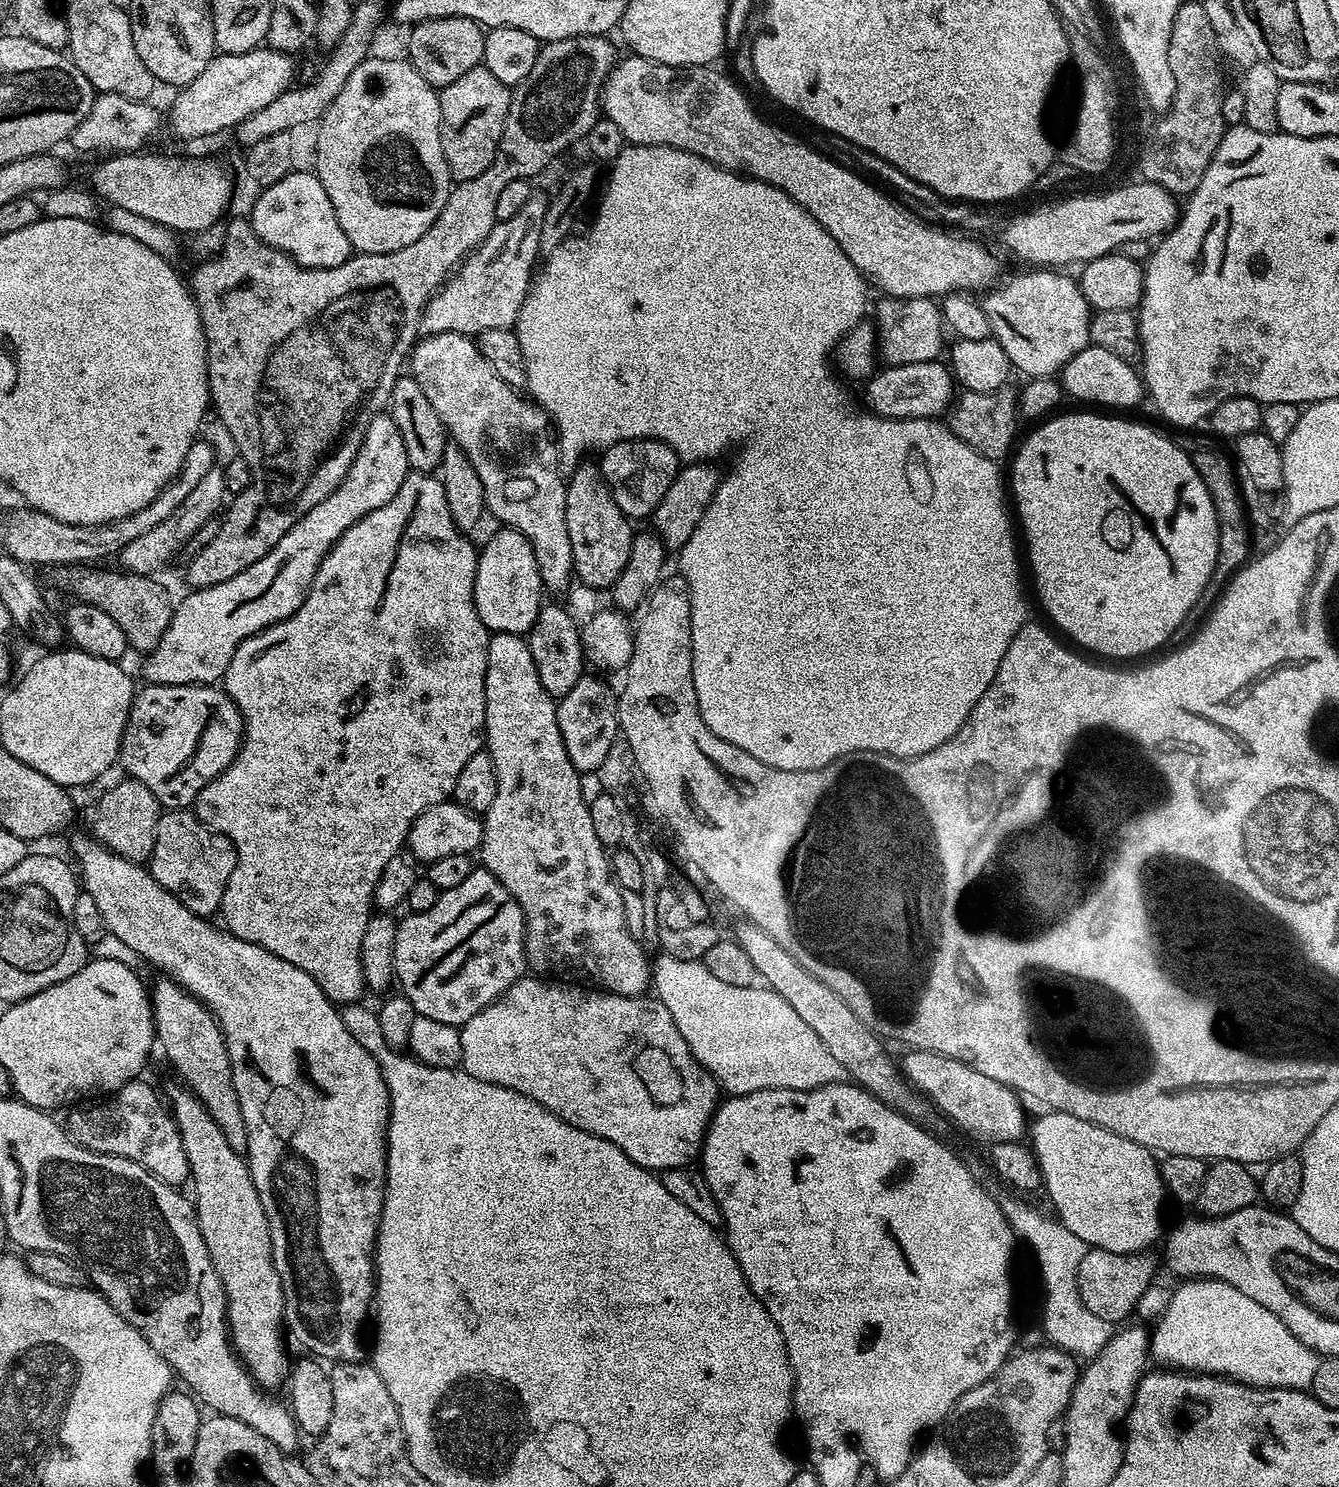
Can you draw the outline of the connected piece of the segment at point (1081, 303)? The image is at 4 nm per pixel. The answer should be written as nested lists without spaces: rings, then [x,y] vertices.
[[[1028,270],[1032,272],[1020,272],[1017,276],[1012,276],[1008,281],[997,283],[995,286],[987,289],[983,293],[982,303],[984,312],[990,318],[990,326],[992,327],[992,336],[1002,346],[1002,350],[1006,350],[1006,358],[1009,365],[1013,369],[1016,368],[1020,372],[1025,372],[1025,377],[1031,378],[1034,376],[1056,376],[1066,366],[1066,362],[1070,362],[1070,358],[1074,358],[1074,354],[1078,354],[1083,348],[1089,347],[1090,344],[1090,322],[1092,321],[1094,312],[1089,308],[1086,298],[1082,294],[1079,283],[1075,279],[1072,280],[1068,276],[1063,276],[1063,271],[1060,270]]]

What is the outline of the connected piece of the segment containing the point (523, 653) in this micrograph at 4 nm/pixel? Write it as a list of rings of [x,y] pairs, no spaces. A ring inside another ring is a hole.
[[[493,632],[488,637],[488,657],[486,658],[486,710],[484,711],[484,739],[486,751],[492,760],[496,771],[496,793],[494,802],[490,802],[488,811],[483,813],[484,833],[482,842],[478,849],[479,863],[502,886],[506,886],[508,893],[518,902],[518,906],[524,915],[524,958],[527,967],[535,975],[559,980],[567,983],[585,984],[599,988],[604,992],[612,992],[617,996],[639,996],[643,995],[651,985],[650,960],[644,954],[645,945],[632,937],[628,929],[628,916],[624,913],[625,893],[616,887],[616,881],[612,878],[610,867],[610,856],[604,845],[598,842],[598,834],[594,834],[594,826],[590,822],[590,810],[588,803],[582,798],[582,786],[580,785],[580,773],[576,771],[570,762],[570,757],[563,746],[562,734],[559,733],[558,718],[556,717],[557,701],[542,686],[538,678],[538,666],[534,666],[534,654],[530,654],[528,641],[524,636],[515,636],[505,632]]]

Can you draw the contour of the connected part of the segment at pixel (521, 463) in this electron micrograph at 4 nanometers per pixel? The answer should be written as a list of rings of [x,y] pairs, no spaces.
[[[434,332],[417,339],[410,352],[410,368],[411,364],[411,375],[418,382],[418,386],[422,386],[422,394],[426,394],[426,398],[430,398],[430,406],[434,406],[434,411],[438,413],[438,418],[442,418],[442,426],[445,433],[450,437],[451,443],[455,447],[462,449],[470,458],[470,466],[474,466],[474,471],[478,474],[479,481],[482,482],[485,509],[490,513],[490,516],[492,512],[494,519],[500,520],[496,522],[518,530],[528,539],[530,546],[534,550],[534,562],[538,562],[538,574],[542,578],[545,589],[549,593],[567,593],[570,585],[573,583],[574,573],[572,570],[572,555],[570,554],[570,534],[566,530],[566,480],[565,477],[560,477],[562,475],[560,449],[553,429],[550,427],[548,413],[539,404],[529,399],[527,395],[521,394],[511,384],[507,384],[502,378],[498,378],[498,374],[494,374],[494,370],[488,365],[487,358],[478,350],[475,339],[463,332]]]

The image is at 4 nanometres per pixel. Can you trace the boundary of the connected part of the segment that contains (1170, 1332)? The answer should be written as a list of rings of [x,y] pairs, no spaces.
[[[1188,1278],[1181,1284],[1184,1285],[1172,1292],[1166,1310],[1150,1332],[1150,1356],[1155,1363],[1156,1360],[1160,1363],[1157,1365],[1189,1374],[1215,1374],[1237,1380],[1239,1384],[1249,1384],[1251,1388],[1289,1388],[1299,1392],[1311,1389],[1314,1370],[1318,1370],[1321,1357],[1298,1342],[1278,1314],[1254,1302],[1254,1298],[1242,1294],[1242,1290],[1230,1286],[1230,1282]]]

